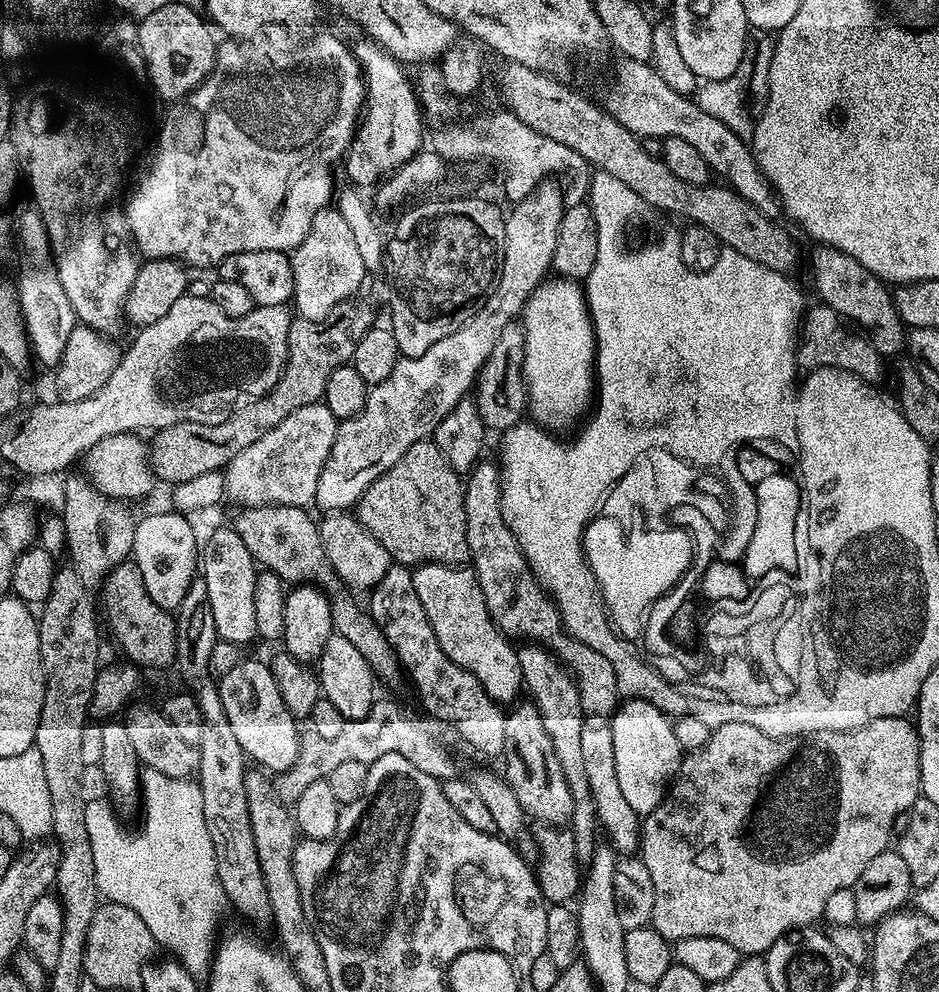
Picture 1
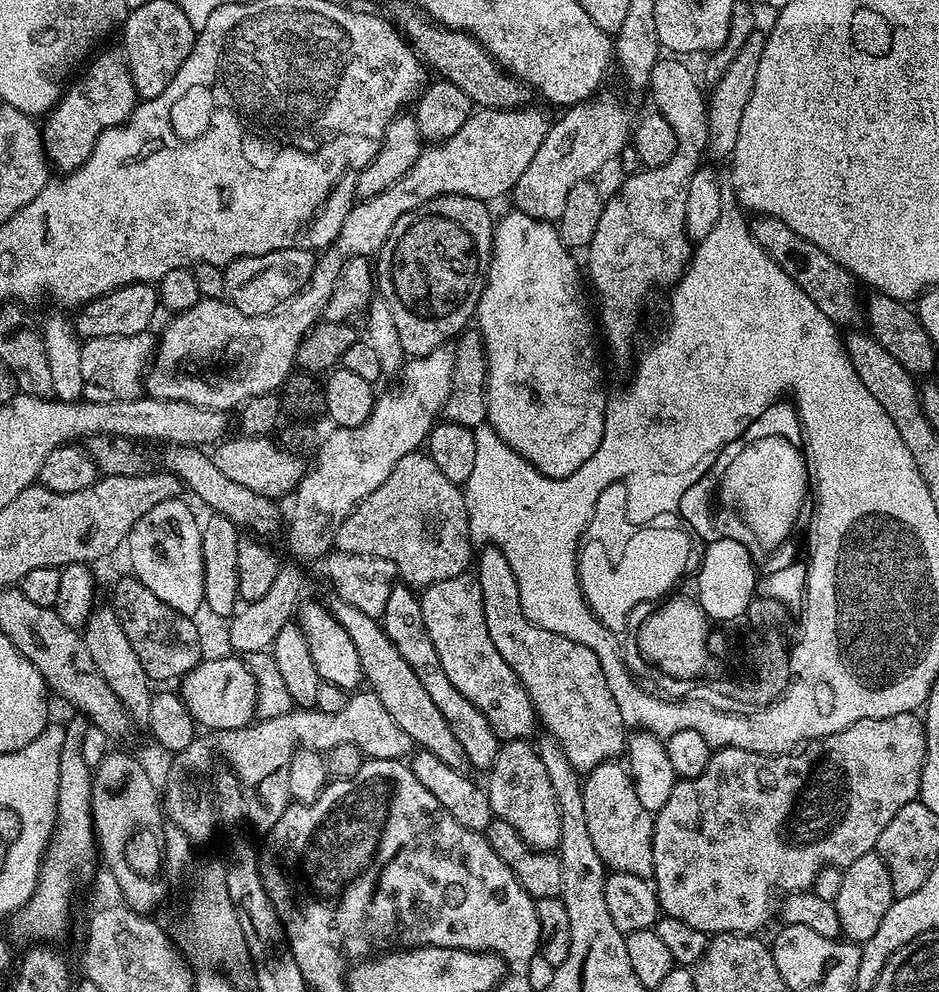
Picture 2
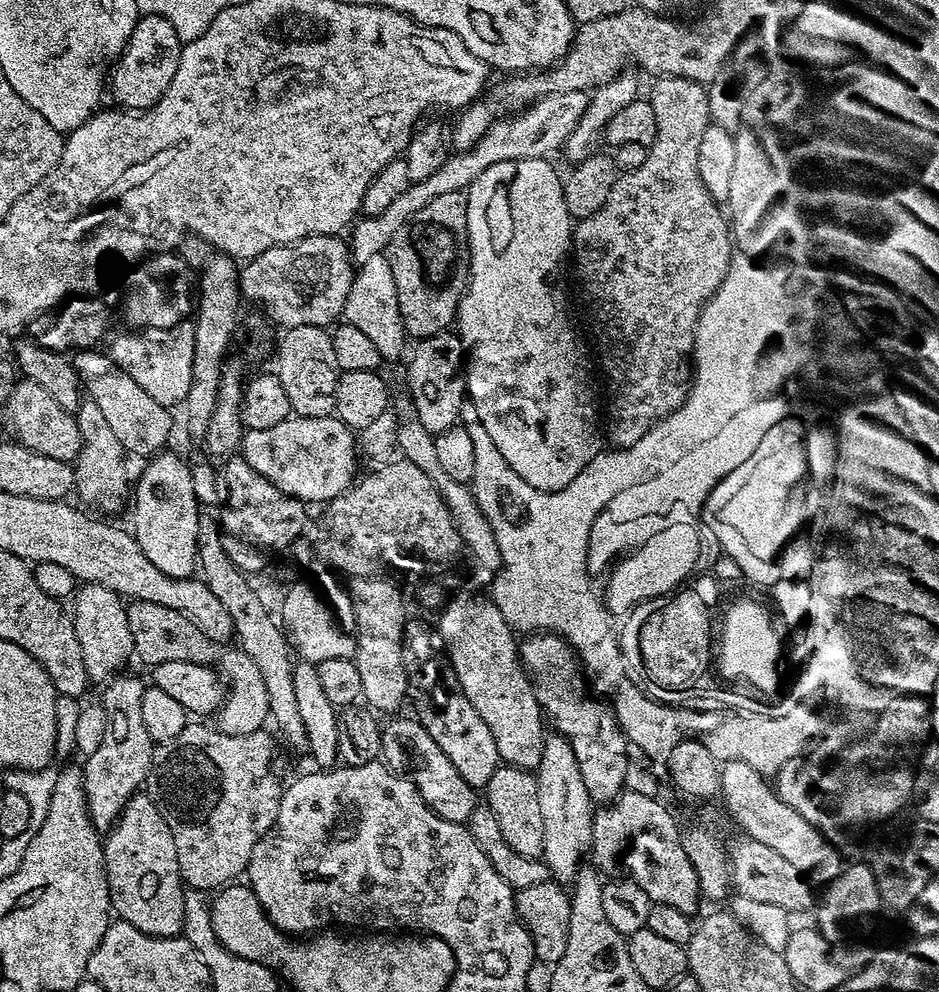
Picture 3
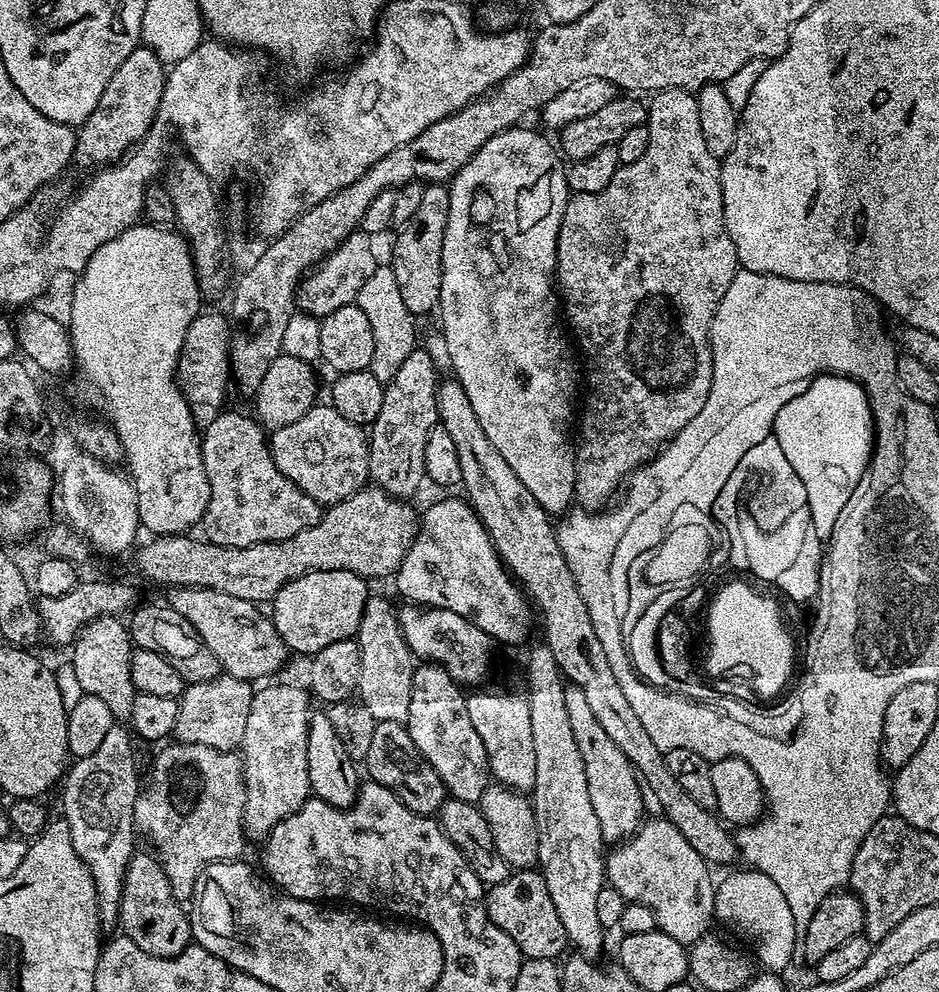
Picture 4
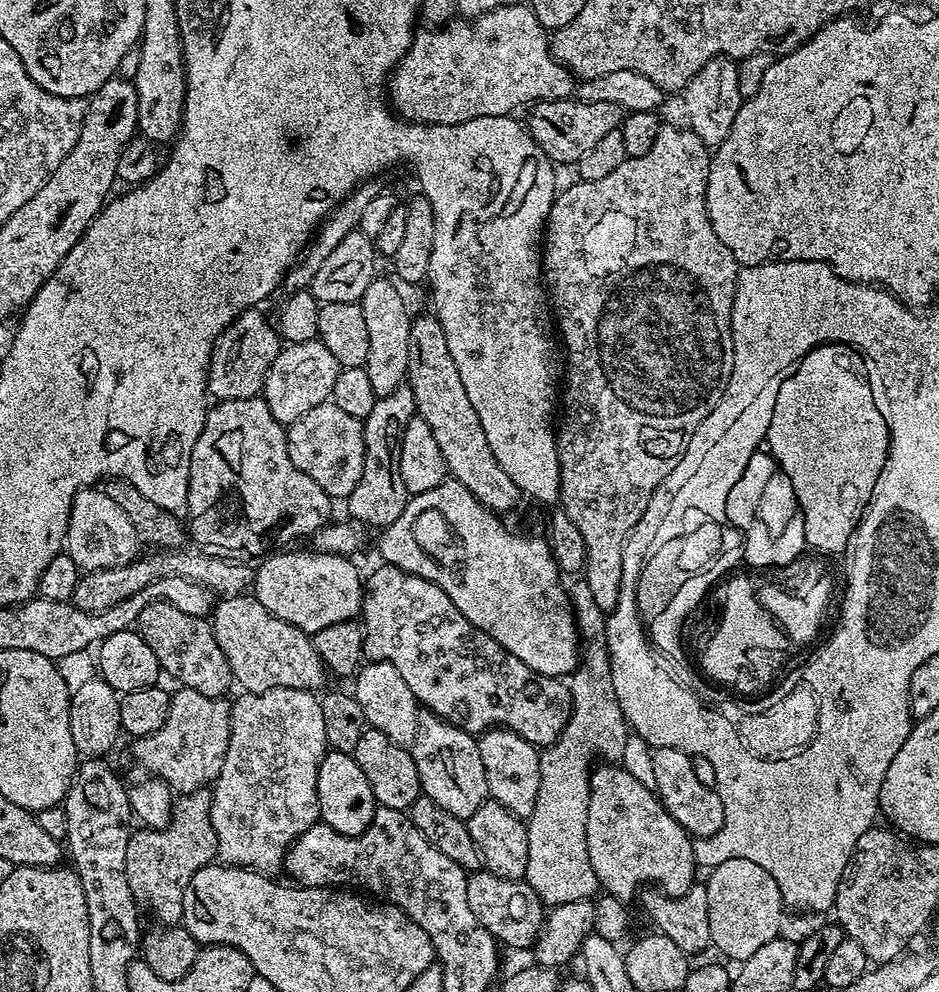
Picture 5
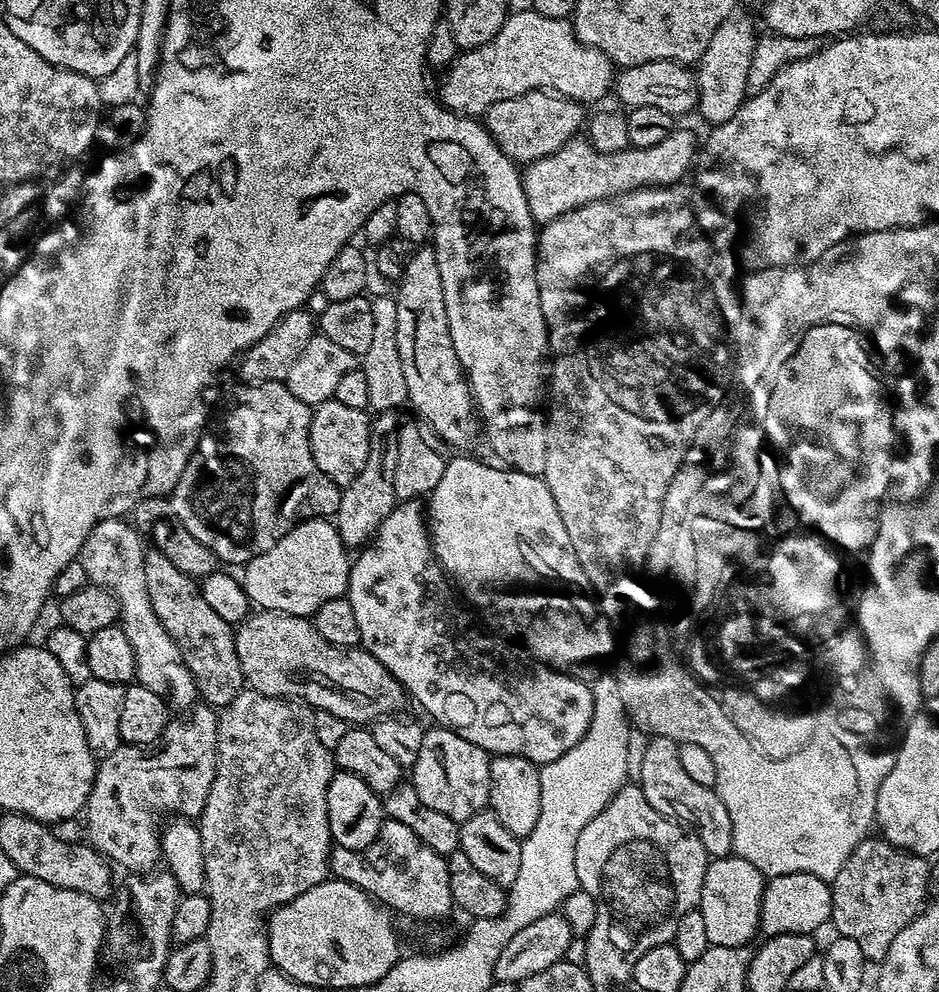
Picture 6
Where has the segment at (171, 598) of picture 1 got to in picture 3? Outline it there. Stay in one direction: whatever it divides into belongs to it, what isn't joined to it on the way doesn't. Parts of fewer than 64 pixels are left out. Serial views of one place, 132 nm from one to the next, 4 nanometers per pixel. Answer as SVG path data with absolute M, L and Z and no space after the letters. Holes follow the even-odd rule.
M169 450L161 451L151 457L140 476L140 481L135 481L134 496L136 492L136 505L132 508L132 524L134 535L142 554L154 562L154 566L166 576L182 580L191 577L197 571L196 535L198 534L198 506L194 498L194 482L192 470L187 463L183 464L174 453Z

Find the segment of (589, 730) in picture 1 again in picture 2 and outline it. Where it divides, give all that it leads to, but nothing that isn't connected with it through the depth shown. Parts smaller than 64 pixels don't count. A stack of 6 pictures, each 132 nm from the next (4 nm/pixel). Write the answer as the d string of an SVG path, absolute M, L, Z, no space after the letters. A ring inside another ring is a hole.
M607 760L594 766L583 777L582 803L586 806L586 826L590 829L590 838L594 842L594 850L598 850L598 858L602 858L605 869L614 872L629 872L639 876L652 875L652 822L653 813L638 802L638 794L632 785L632 774L623 763Z

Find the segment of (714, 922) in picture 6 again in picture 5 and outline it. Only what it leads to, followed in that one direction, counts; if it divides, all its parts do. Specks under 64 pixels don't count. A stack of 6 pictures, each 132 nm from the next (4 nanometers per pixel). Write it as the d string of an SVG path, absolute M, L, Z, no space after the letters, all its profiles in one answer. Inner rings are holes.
M730 858L722 866L707 873L704 884L706 903L710 905L711 947L735 962L743 962L781 935L780 923L784 920L786 905L778 890L778 882L754 862L746 858Z

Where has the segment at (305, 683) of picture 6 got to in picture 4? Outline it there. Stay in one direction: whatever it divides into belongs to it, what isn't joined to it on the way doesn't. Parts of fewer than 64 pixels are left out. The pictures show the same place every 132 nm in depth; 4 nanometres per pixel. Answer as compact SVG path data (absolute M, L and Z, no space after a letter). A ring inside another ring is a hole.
M173 588L167 593L167 607L173 608L210 646L214 658L227 675L257 682L263 676L272 676L290 659L288 647L282 642L278 630L272 625L271 615L259 612L257 605L246 598L222 594L222 590L205 588Z

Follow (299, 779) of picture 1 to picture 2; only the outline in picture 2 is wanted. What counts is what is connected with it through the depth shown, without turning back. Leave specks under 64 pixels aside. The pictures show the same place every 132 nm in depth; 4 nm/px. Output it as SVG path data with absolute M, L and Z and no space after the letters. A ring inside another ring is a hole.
M356 690L349 695L346 707L338 710L338 714L326 714L319 710L309 710L297 707L295 710L282 714L278 718L260 720L248 724L244 728L235 728L225 732L215 733L216 748L222 755L228 756L227 767L235 772L240 780L240 789L246 794L246 820L266 834L282 818L288 808L290 797L290 758L297 748L314 748L327 754L334 746L353 744L358 746L365 757L373 760L398 760L403 761L413 751L414 743L406 732L399 728L397 722L391 718L389 711L382 706L378 694L371 690Z

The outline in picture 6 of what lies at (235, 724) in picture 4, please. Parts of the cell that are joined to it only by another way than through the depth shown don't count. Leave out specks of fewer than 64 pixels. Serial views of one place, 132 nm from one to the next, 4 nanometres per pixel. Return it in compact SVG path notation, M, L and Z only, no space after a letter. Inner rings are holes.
M211 706L197 707L195 712L196 716L184 714L181 720L169 719L162 743L155 750L121 743L114 754L97 763L96 777L82 813L86 840L113 865L121 864L132 874L153 871L156 859L161 859L162 820L156 816L170 812L177 817L198 818L204 812L216 773L218 712Z

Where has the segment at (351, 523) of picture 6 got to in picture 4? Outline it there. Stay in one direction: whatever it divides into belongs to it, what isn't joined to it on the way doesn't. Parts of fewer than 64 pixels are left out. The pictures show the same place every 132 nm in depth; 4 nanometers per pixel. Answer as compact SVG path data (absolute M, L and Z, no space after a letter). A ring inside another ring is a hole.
M423 348L412 351L394 378L385 383L381 413L368 428L368 475L371 483L387 496L411 501L420 483L425 483L426 438L430 438L430 430L437 427L440 419L437 387L436 364Z

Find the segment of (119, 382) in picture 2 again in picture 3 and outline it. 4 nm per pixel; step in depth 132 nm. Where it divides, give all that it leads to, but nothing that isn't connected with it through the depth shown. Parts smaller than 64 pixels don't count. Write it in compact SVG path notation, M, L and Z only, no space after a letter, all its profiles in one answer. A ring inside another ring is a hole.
M185 318L168 328L132 330L129 336L113 335L110 349L112 361L126 370L126 374L130 374L130 378L134 378L134 382L138 382L138 386L142 386L142 390L154 398L154 402L165 406L183 405L192 381L195 329L195 323Z

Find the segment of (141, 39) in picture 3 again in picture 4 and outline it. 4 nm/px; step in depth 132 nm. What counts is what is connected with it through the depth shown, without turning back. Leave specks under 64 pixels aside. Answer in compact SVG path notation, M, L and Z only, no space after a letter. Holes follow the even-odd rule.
M138 46L114 70L114 78L106 82L106 90L102 90L102 98L98 98L98 106L94 106L94 114L79 125L76 133L75 163L88 170L96 170L101 166L111 166L123 160L147 136L152 124L156 121L156 111L160 109L166 66L147 46Z

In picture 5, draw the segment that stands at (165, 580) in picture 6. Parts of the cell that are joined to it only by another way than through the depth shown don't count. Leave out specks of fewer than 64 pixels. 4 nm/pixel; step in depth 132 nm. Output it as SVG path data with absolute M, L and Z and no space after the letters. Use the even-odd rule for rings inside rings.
M159 600L147 604L138 621L138 631L150 650L158 658L161 669L180 679L185 688L198 690L198 694L206 694L210 698L224 698L234 688L230 662L226 662L226 654L222 654L222 646L218 646L218 638L214 638L211 623L205 618L194 618L172 606L170 602Z

